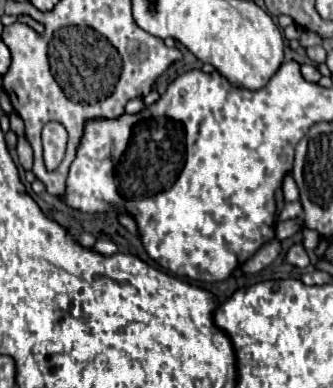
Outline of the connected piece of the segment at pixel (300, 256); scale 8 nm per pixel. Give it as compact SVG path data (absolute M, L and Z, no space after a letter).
M302 242L294 244L286 251L285 260L300 269L310 265L310 259Z

